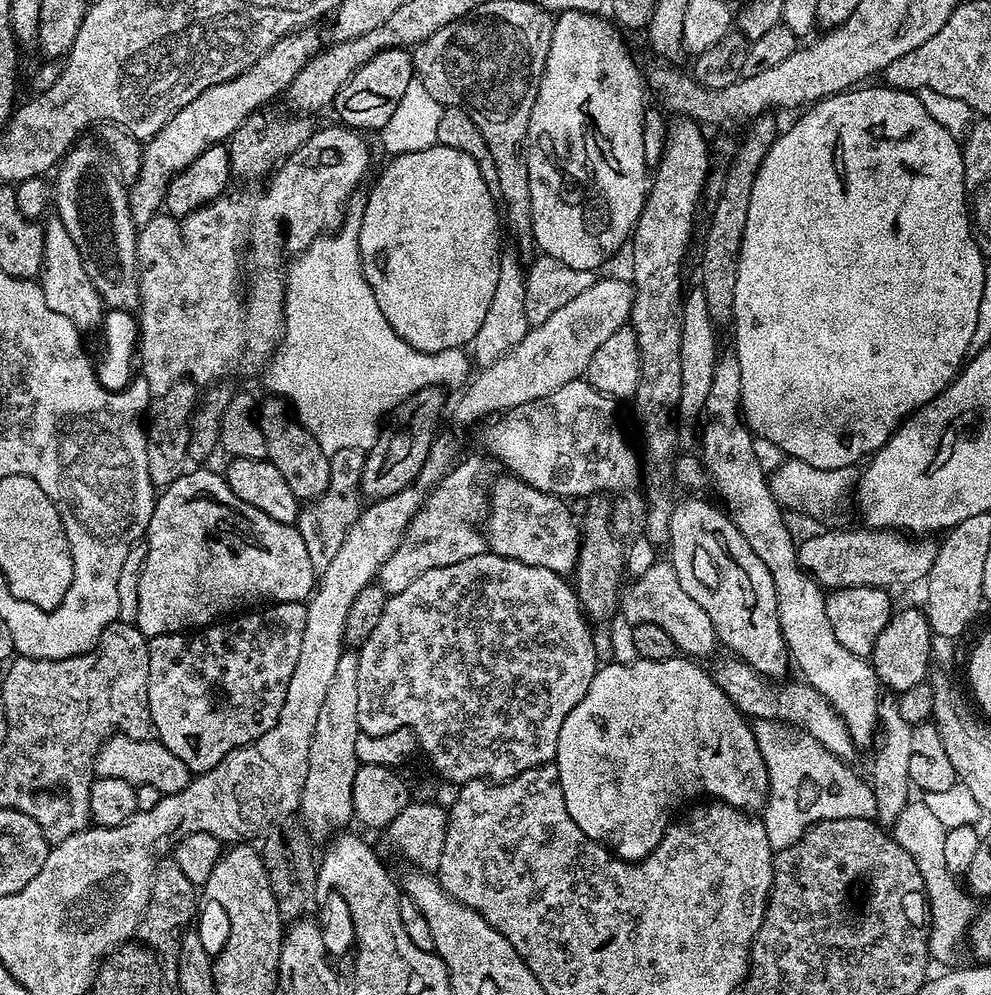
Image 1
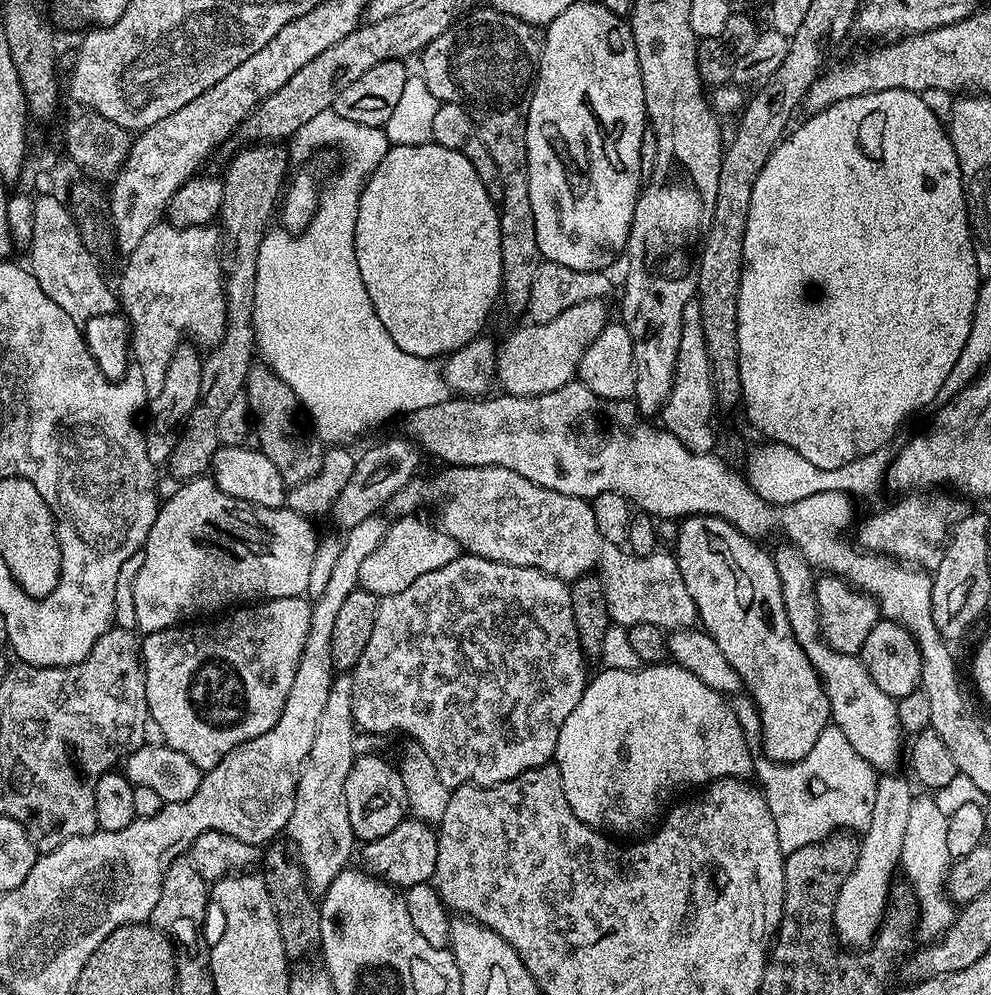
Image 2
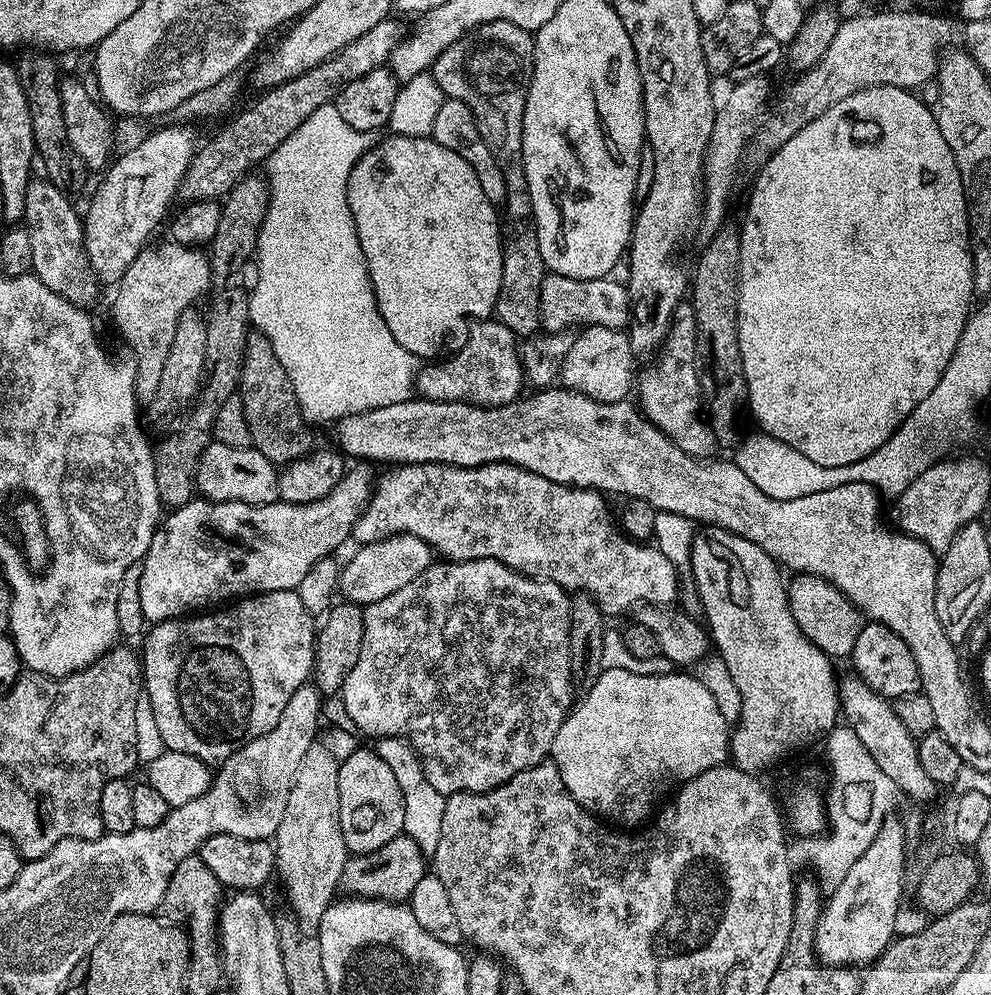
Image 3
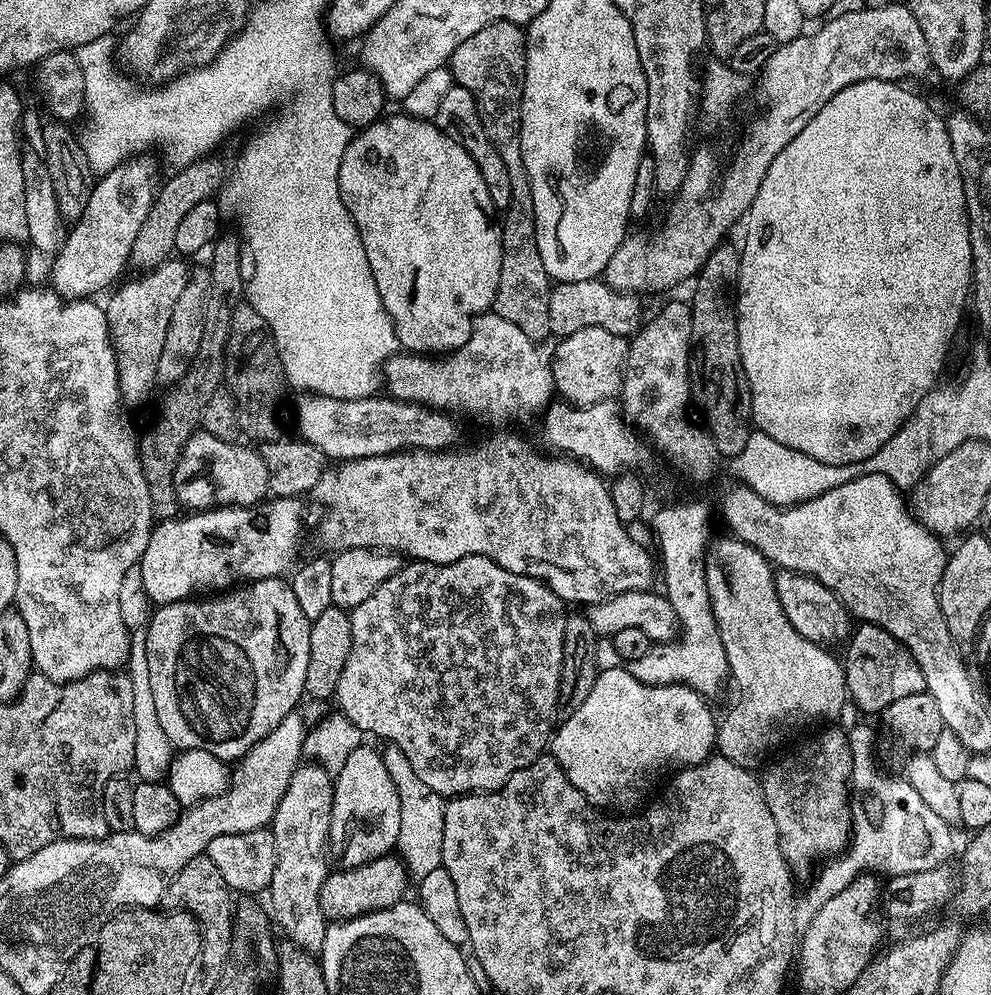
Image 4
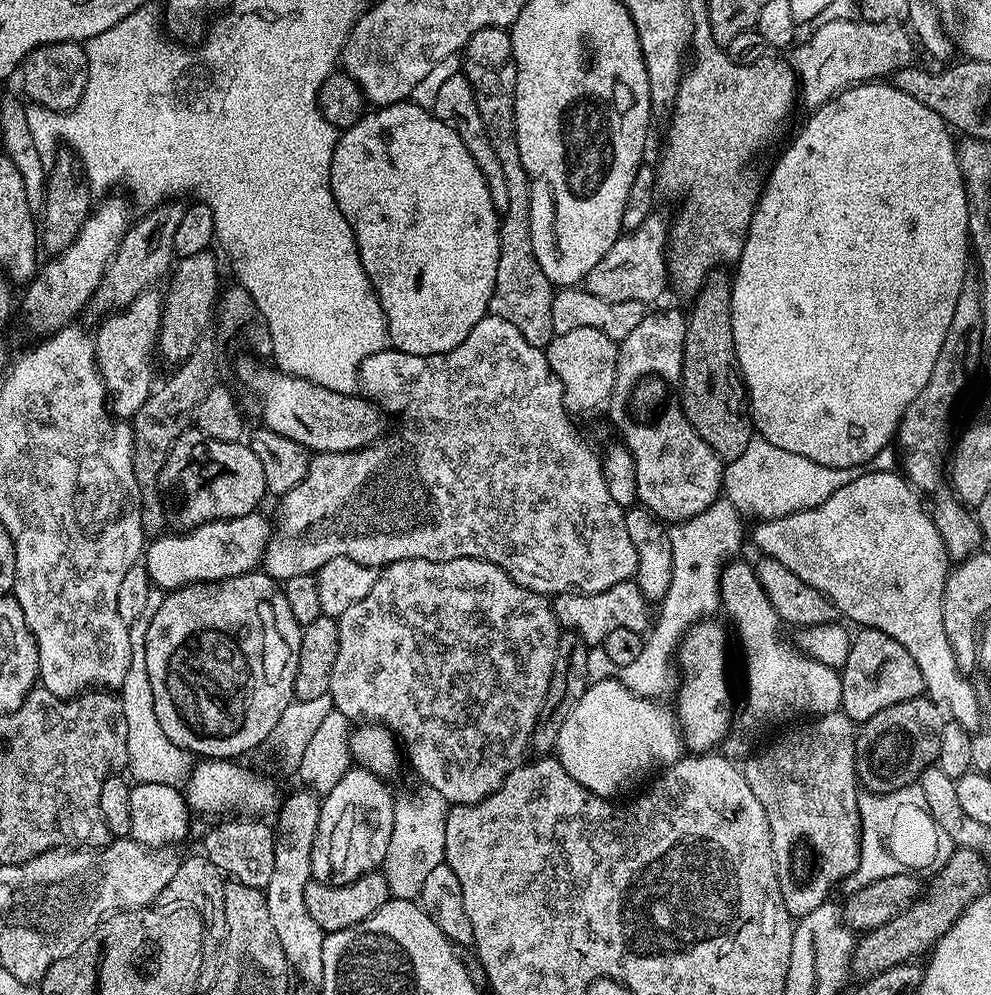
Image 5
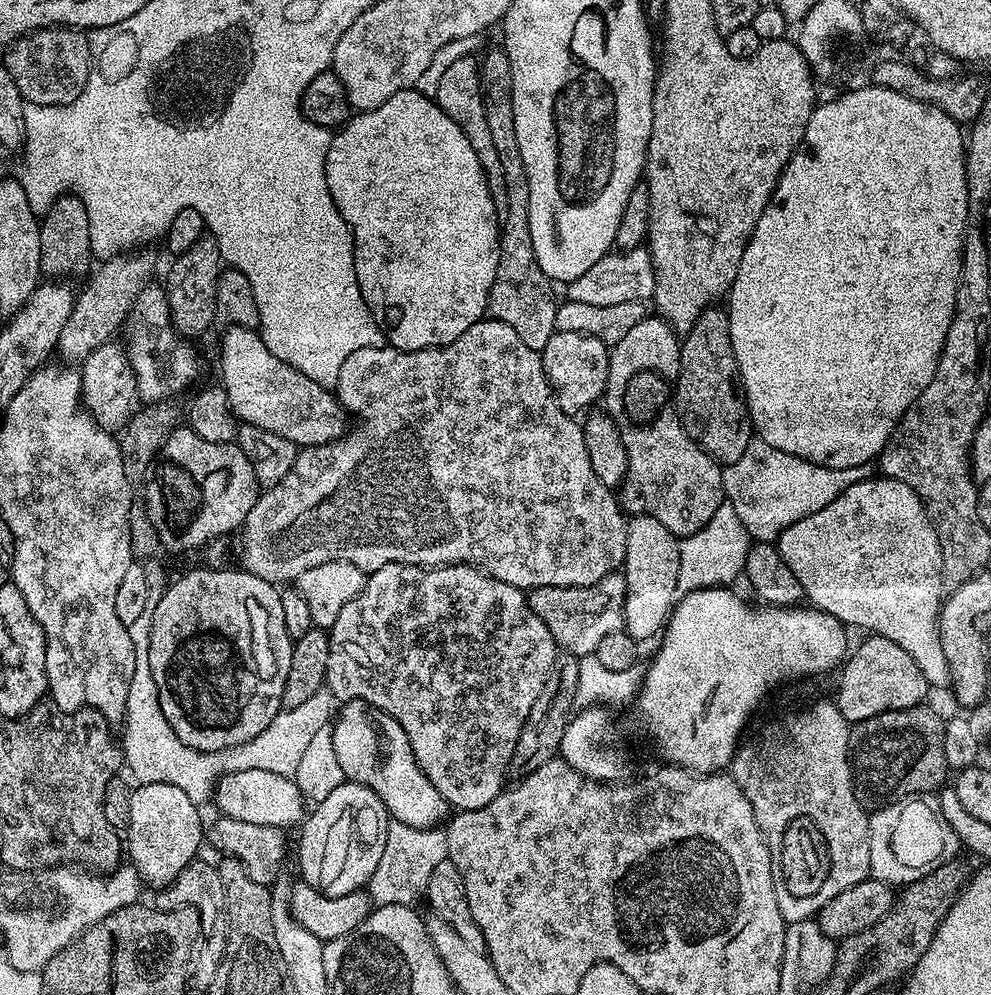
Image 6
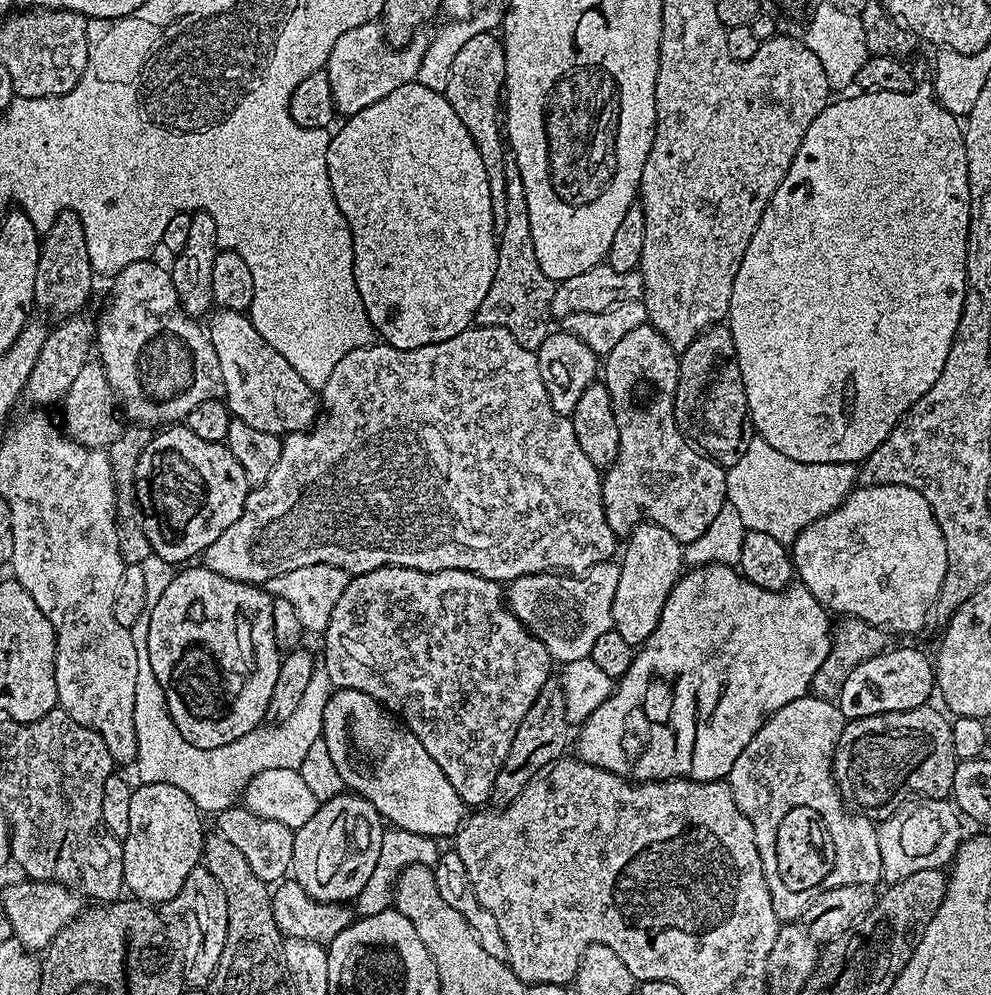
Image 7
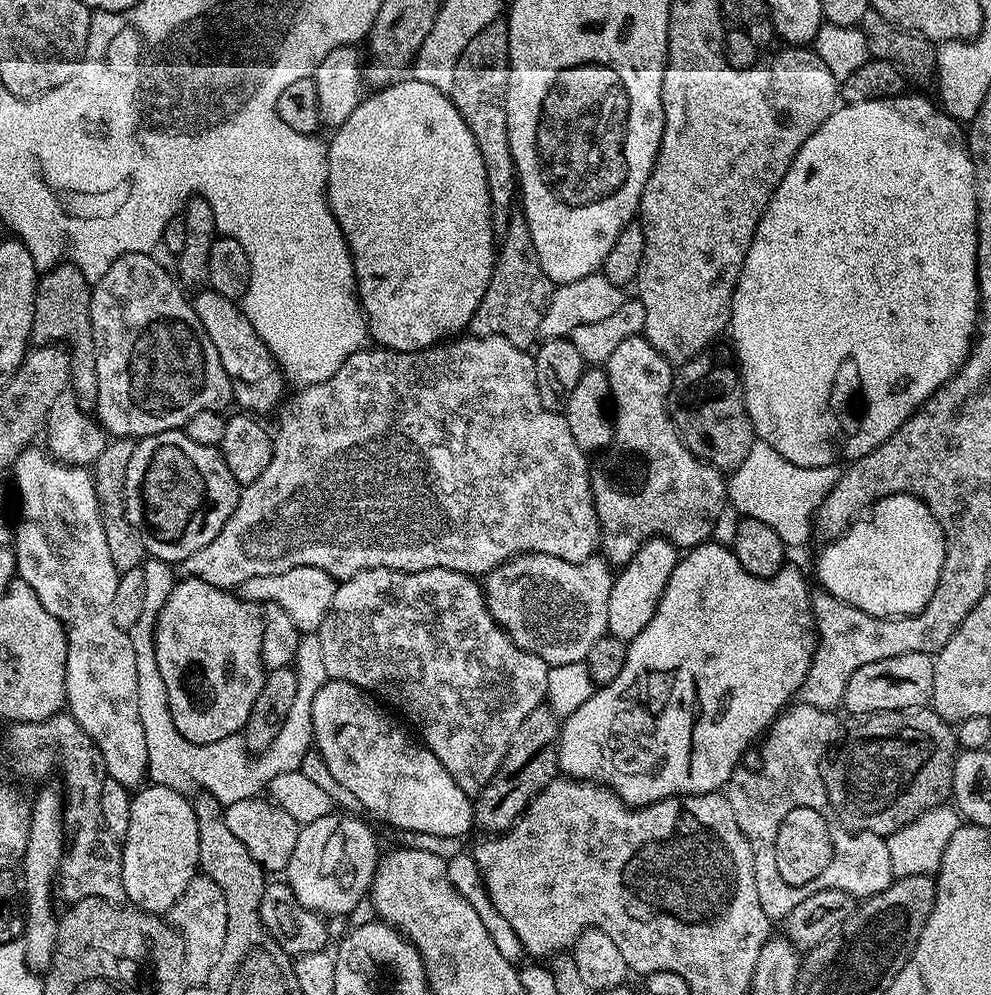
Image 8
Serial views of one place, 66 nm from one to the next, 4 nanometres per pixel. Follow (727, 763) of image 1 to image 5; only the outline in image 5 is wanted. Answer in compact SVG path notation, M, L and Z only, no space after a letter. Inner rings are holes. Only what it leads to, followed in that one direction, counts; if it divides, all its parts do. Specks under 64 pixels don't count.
M620 678L589 683L566 722L562 722L562 730L558 730L555 759L586 790L605 798L623 797L623 792L685 755L686 740L680 721L669 705L667 708L660 703L664 702L632 692Z

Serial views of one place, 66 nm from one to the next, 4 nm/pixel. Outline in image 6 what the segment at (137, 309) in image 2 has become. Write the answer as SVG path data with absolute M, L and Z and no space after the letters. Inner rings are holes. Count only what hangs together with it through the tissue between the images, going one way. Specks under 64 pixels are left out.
M109 342L98 346L98 350L91 352L82 361L82 367L79 369L83 407L99 428L104 428L113 434L127 428L132 420L132 415L138 411L142 404L127 355L122 351L121 345L117 344Z

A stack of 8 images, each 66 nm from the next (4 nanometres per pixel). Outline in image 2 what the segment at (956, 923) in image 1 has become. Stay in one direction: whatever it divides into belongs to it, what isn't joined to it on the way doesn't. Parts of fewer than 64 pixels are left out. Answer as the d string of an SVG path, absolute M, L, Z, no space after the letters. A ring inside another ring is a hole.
M917 793L910 804L909 821L903 835L903 852L900 855L900 868L905 881L917 900L917 923L915 933L921 941L931 943L943 935L945 929L955 919L953 901L945 894L945 882L953 856L947 849L948 815L942 812L931 793Z

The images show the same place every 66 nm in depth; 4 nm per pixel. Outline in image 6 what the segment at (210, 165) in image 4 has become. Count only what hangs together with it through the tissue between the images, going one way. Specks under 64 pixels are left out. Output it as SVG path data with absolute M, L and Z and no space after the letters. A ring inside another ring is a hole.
M136 250L131 254L113 256L99 267L87 277L88 285L78 292L70 310L70 318L66 318L66 326L62 326L58 356L64 362L82 362L91 352L98 350L98 346L109 343L115 337L112 336L115 332L117 335L121 331L138 294L143 288L149 287L151 280L148 279L156 264L148 250Z

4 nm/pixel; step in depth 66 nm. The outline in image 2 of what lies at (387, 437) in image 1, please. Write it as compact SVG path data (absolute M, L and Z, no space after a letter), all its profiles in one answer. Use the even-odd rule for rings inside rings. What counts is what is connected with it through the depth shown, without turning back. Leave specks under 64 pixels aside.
M392 436L389 438L389 440L380 440L377 442L377 444L370 445L364 453L359 453L359 455L356 456L356 469L354 470L354 474L350 474L350 482L346 482L346 486L342 486L342 490L338 494L338 498L332 504L332 511L330 513L330 519L332 519L333 522L341 528L341 530L347 530L349 528L353 528L354 526L358 526L358 522L362 522L366 518L370 518L371 516L377 515L377 513L381 511L379 508L382 507L383 504L385 507L385 505L387 505L392 500L394 494L396 494L398 490L402 488L402 486L408 484L409 481L411 481L417 475L416 467L419 466L420 459L422 459L421 453L418 451L417 445L413 443L411 439L403 439L404 440L399 440L398 437Z

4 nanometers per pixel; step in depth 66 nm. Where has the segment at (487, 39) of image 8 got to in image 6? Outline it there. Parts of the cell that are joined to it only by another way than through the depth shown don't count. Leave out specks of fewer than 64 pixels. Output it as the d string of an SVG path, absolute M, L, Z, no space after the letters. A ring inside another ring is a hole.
M472 54L463 56L458 58L458 62L454 62L454 66L446 66L446 74L442 74L434 99L441 110L450 114L454 122L458 122L462 134L470 138L470 146L474 146L474 154L478 154L478 162L486 174L486 182L496 207L496 215L502 218L506 214L506 177L502 175L502 161L498 158L494 138L490 138L490 125L486 122L484 105L484 85L480 78L481 65L474 56Z

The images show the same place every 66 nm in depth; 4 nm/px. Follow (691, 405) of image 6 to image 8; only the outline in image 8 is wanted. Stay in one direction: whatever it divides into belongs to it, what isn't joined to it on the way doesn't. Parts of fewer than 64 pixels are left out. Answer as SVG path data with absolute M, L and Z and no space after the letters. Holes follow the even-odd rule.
M724 348L717 352L705 350L699 352L692 360L686 360L675 369L672 377L672 389L668 391L668 412L676 424L686 447L695 454L699 460L705 460L721 473L731 473L738 466L742 466L742 458L750 454L750 446L754 442L752 423L746 410L744 401L744 381L740 379L740 369L733 353Z

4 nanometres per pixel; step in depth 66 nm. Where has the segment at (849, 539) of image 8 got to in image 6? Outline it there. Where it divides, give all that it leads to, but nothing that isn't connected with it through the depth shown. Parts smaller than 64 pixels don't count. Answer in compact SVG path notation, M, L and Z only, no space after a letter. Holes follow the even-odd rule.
M879 479L860 480L854 486L847 488L841 496L834 498L834 502L830 502L830 506L822 506L822 510L818 510L814 514L791 524L790 527L780 533L778 547L786 566L790 566L794 578L798 578L798 582L804 588L807 603L811 607L820 608L826 614L834 614L834 618L838 618L845 626L851 626L853 629L855 629L854 627L865 628L863 630L865 633L885 636L890 638L890 642L898 642L898 646L902 646L902 650L906 650L906 654L910 654L914 658L914 662L918 662L918 666L924 677L928 679L929 685L947 685L950 680L948 663L946 662L946 654L942 650L942 638L940 637L940 609L946 596L944 551L940 545L940 534L936 531L936 525L932 517L929 516L928 509L921 502L918 493L910 490L910 486L906 486L901 480Z

